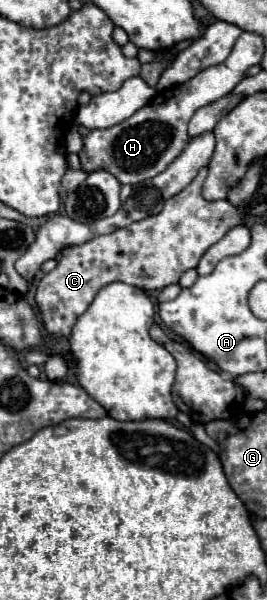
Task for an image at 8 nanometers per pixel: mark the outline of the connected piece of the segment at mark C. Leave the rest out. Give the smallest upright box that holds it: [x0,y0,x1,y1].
[35,166,243,336]

